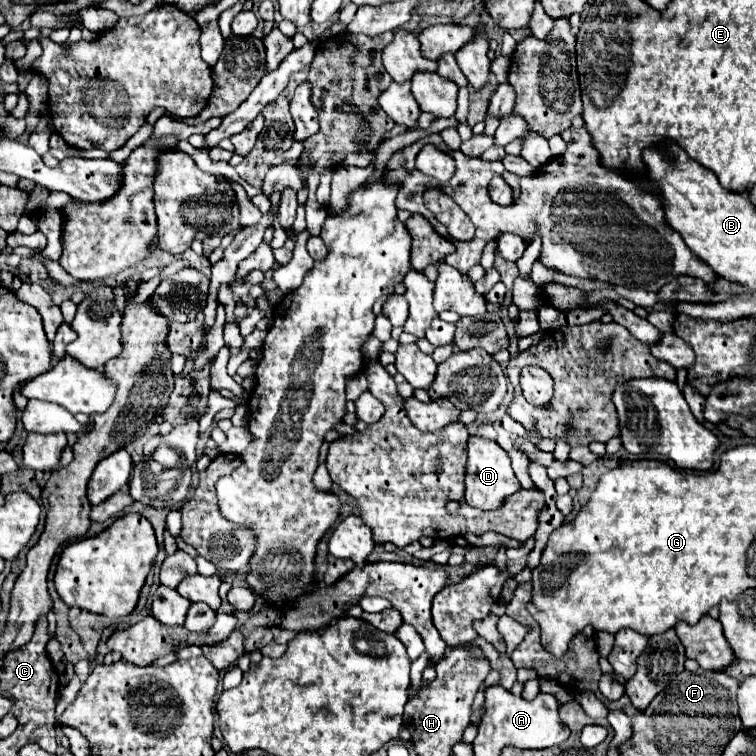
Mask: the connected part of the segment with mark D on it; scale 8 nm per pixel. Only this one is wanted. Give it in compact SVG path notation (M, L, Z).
M480 436L468 438L468 476L466 476L466 502L474 508L490 510L502 504L506 496L512 496L514 490L520 488L516 474L510 466L510 456L506 450L498 446L494 440L486 440Z

